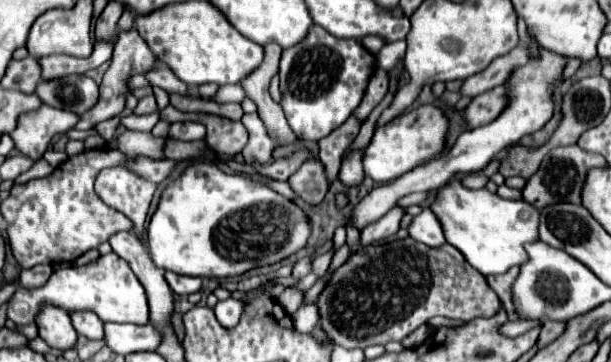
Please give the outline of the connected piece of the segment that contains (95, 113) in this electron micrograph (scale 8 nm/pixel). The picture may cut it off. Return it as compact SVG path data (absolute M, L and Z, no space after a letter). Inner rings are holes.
M137 28L131 30L123 30L117 34L115 40L115 50L113 50L113 58L111 58L111 66L103 76L103 82L99 84L99 100L93 108L89 108L85 114L79 116L79 124L75 126L75 130L93 130L99 122L109 120L113 116L117 116L123 106L125 106L125 94L129 92L127 88L127 78L131 74L143 74L153 66L153 52L149 50L147 42L141 38L141 34L137 32Z

